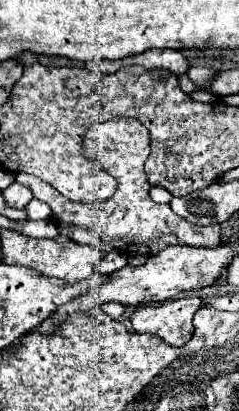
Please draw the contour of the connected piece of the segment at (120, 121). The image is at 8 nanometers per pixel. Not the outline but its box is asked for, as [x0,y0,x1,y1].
[17,118,221,254]

